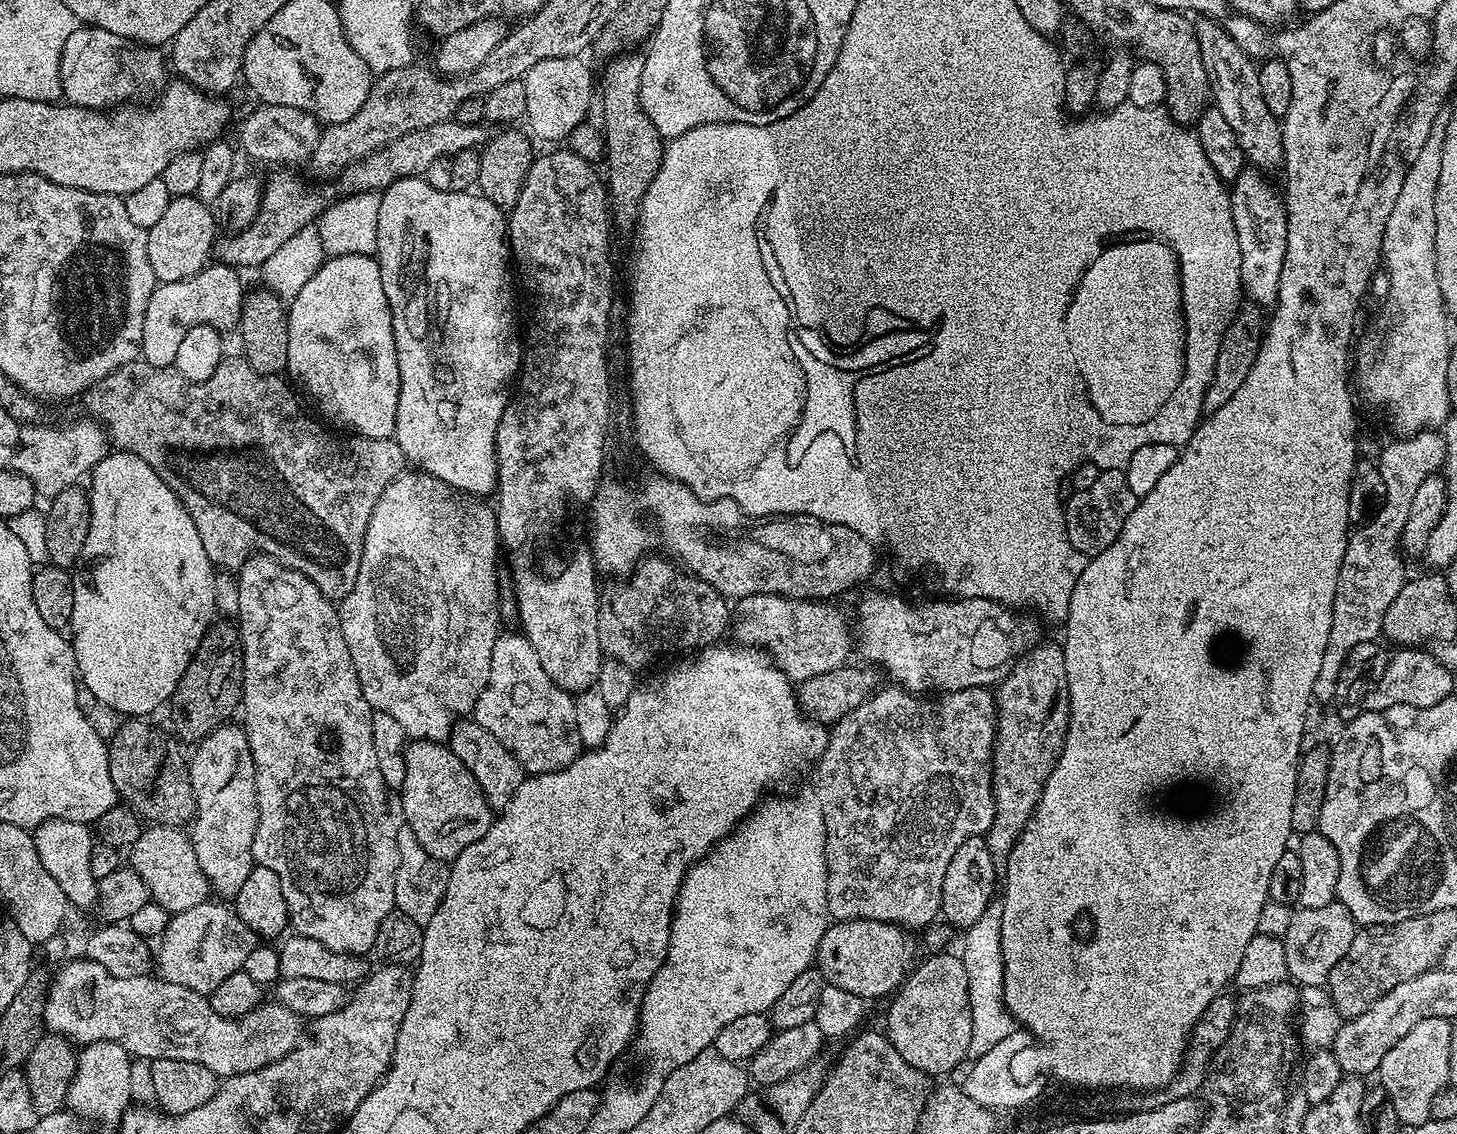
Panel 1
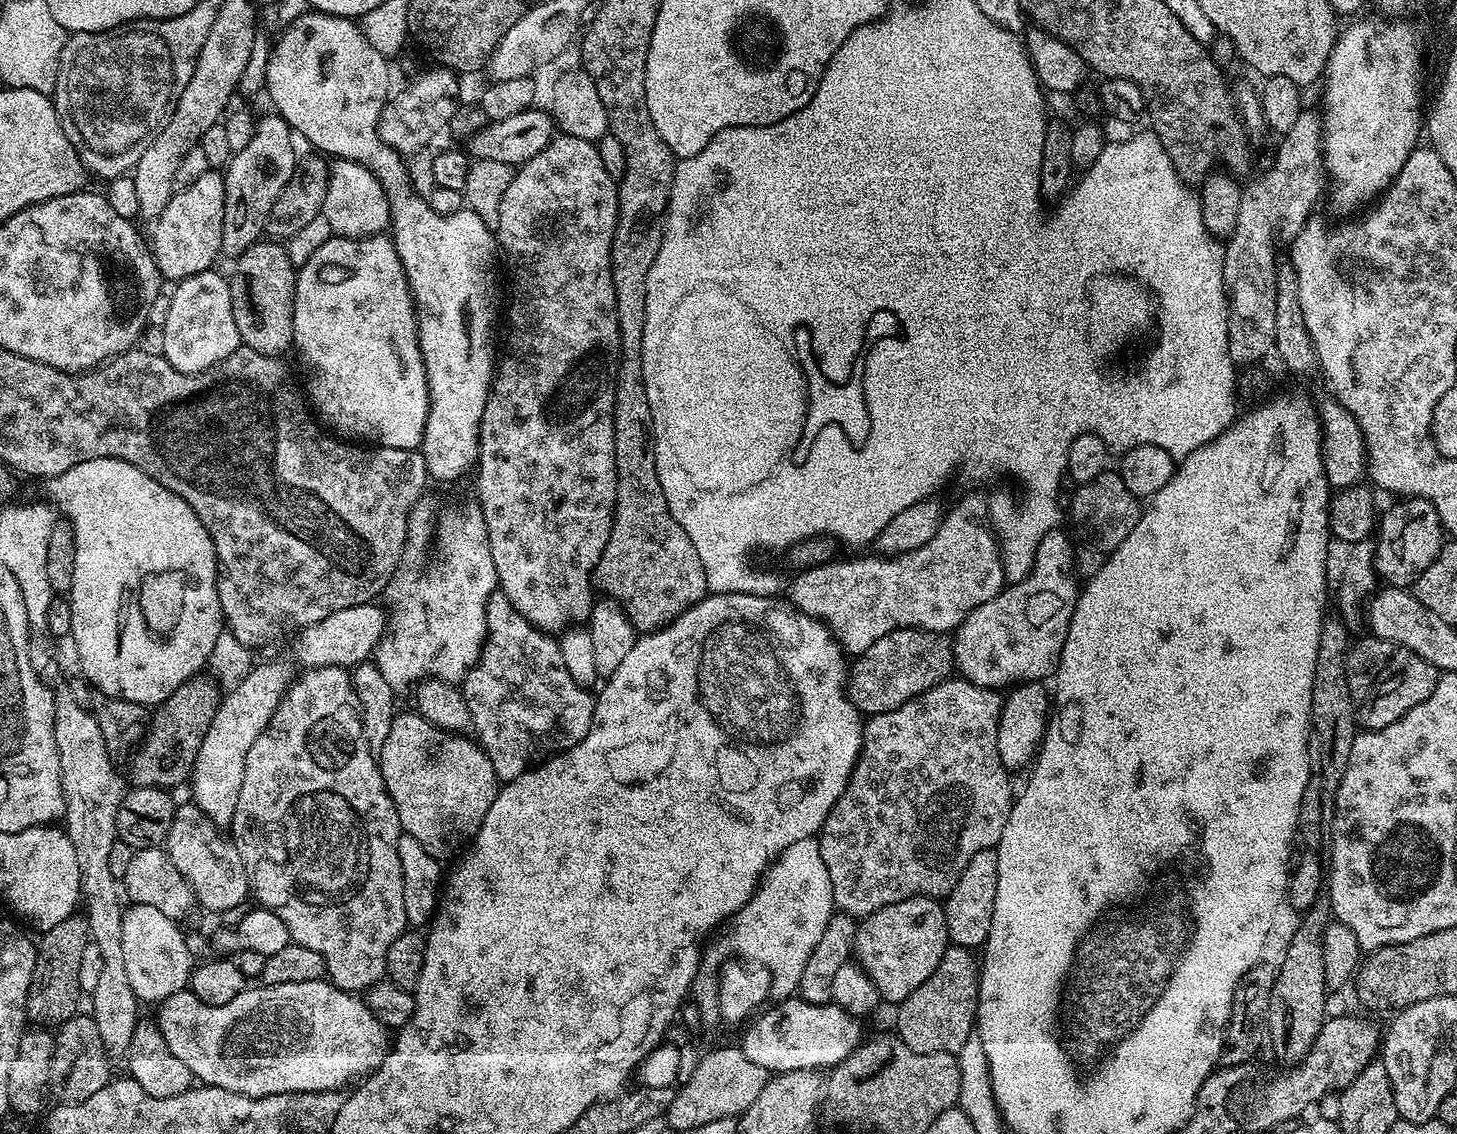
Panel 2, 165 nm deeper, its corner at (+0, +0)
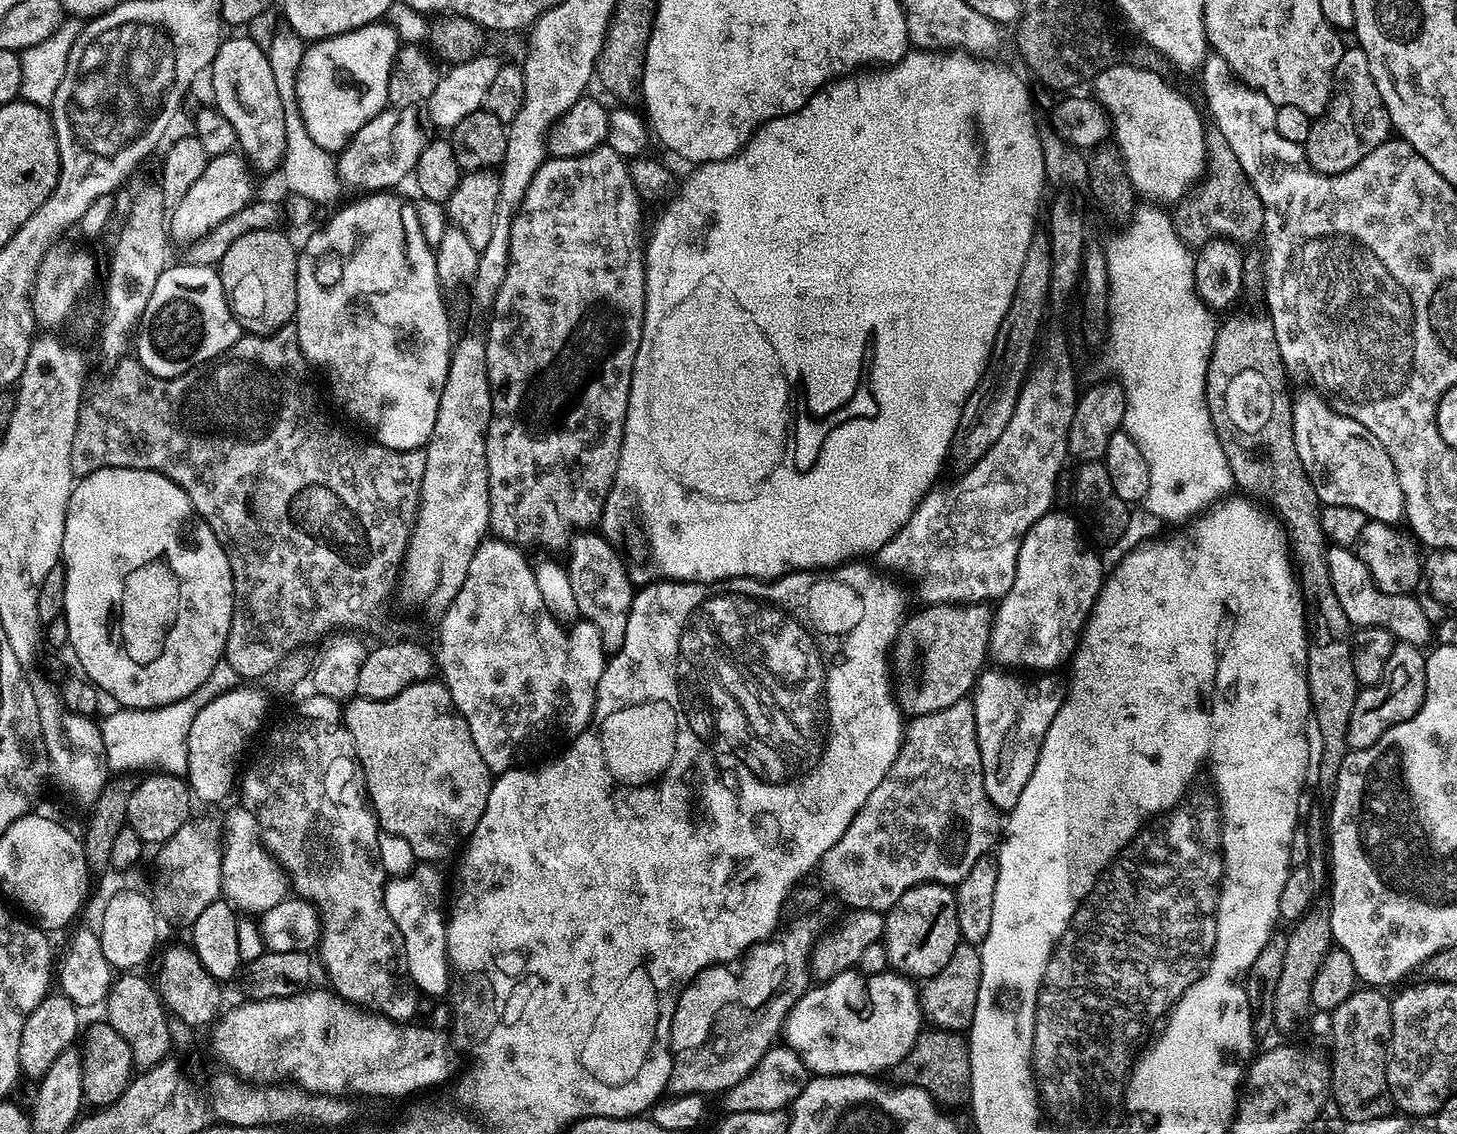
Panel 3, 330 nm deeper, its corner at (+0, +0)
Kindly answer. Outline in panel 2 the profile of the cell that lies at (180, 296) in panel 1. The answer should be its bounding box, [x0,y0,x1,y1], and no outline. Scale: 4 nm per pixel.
[220,114,298,257]

